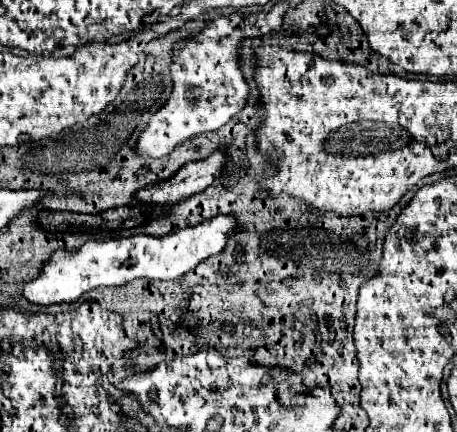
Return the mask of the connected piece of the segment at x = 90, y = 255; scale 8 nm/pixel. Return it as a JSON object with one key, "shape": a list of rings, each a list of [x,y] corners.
{"shape":[[[216,215],[194,227],[180,229],[164,237],[132,235],[124,239],[86,241],[78,249],[56,249],[50,259],[44,261],[40,273],[30,281],[22,281],[20,293],[34,305],[76,303],[86,291],[96,287],[118,287],[134,279],[176,279],[182,273],[194,269],[200,261],[220,253],[226,245],[226,237],[236,225],[232,215]]]}

